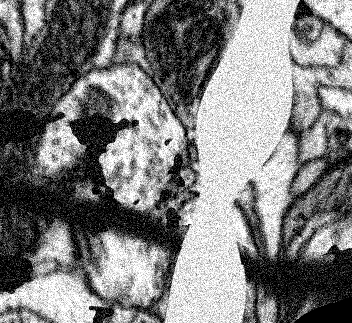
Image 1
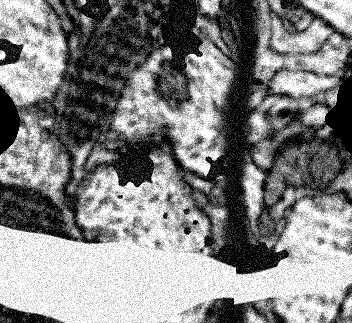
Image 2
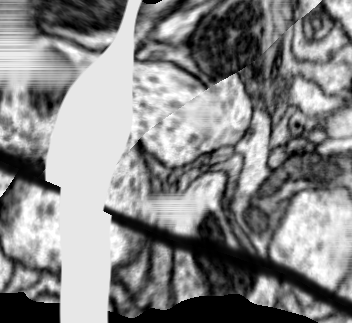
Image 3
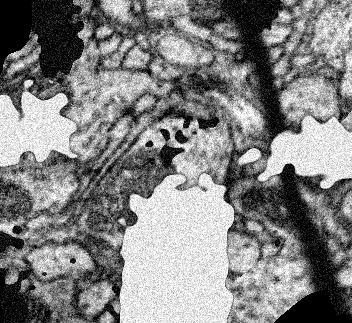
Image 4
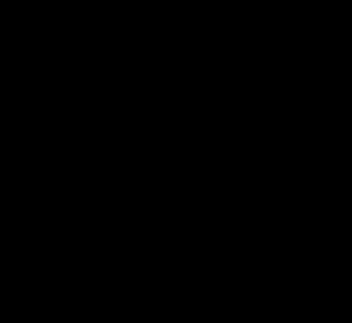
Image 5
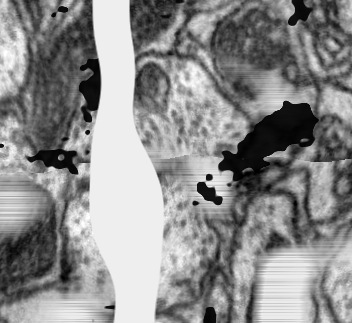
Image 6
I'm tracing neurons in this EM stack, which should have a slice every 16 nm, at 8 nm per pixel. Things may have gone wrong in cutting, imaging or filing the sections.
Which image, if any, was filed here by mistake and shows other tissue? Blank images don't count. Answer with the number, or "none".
4

